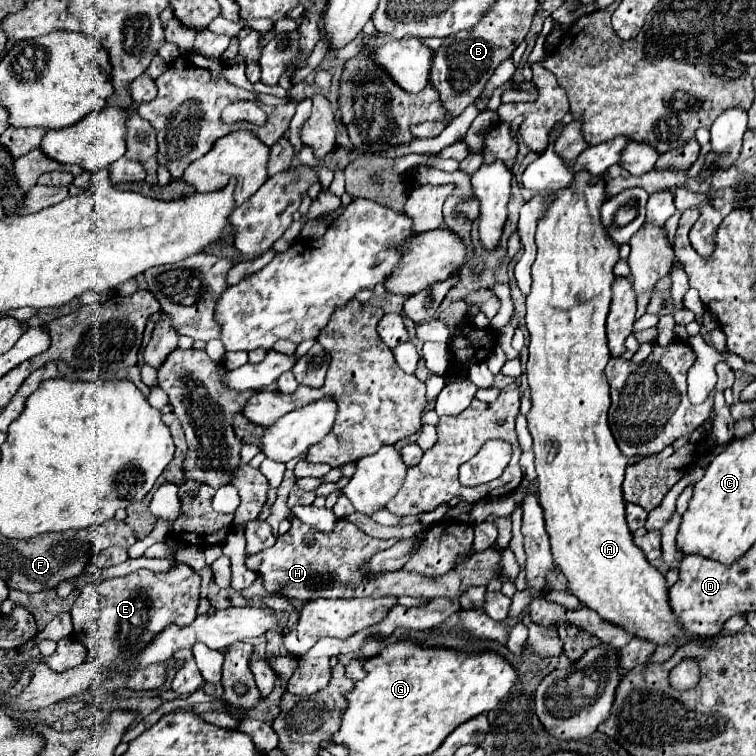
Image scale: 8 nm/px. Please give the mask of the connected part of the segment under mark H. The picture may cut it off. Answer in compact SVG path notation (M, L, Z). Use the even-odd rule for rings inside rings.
M290 517L292 521L292 527L286 535L278 537L276 545L272 549L266 549L266 551L260 551L256 555L248 555L246 557L246 567L252 569L254 573L258 573L264 581L264 587L268 593L272 595L282 595L290 601L314 601L314 599L330 599L330 597L382 597L382 595L394 595L394 597L404 597L404 595L410 595L410 597L426 597L426 599L438 599L438 597L450 597L450 599L458 599L460 593L472 585L488 585L494 575L498 575L498 555L500 551L496 551L494 547L486 549L486 551L480 551L480 553L474 553L472 557L468 557L466 561L462 561L458 567L454 567L452 571L448 571L446 575L438 575L438 577L426 577L422 573L416 573L416 571L388 571L388 573L378 573L378 575L372 575L372 573L364 573L362 571L362 565L368 563L368 559L382 551L382 549L388 549L392 547L392 539L374 539L366 533L362 533L354 523L346 521L346 519L338 519L334 529L324 533L324 531L312 531L310 525L304 525L300 519L296 517ZM306 535L314 535L316 543L314 547L306 547L304 545L304 537Z

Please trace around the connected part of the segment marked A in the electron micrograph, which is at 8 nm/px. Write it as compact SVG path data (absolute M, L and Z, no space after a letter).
M586 171L576 173L574 177L576 183L556 193L556 201L550 203L544 219L538 223L538 255L532 265L532 291L526 297L526 327L530 331L526 375L532 401L526 421L534 439L532 449L536 455L538 499L544 509L554 563L568 579L566 591L578 597L582 605L596 611L602 621L614 623L638 639L646 639L654 645L674 643L676 647L682 647L702 637L690 635L682 629L682 623L670 609L666 577L646 561L644 551L632 541L632 533L626 525L626 503L622 497L622 481L628 459L618 449L608 427L610 387L606 383L604 367L610 361L610 351L606 343L606 315L612 299L612 269L620 257L618 245L610 243L598 219L598 211L604 203L604 183L588 185L590 175L586 175Z

